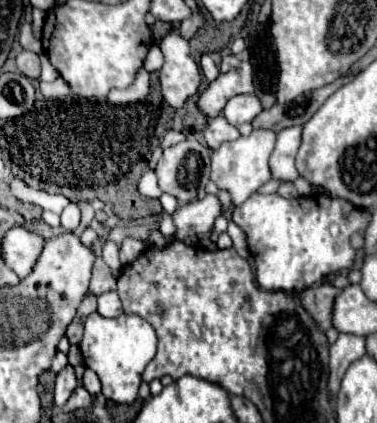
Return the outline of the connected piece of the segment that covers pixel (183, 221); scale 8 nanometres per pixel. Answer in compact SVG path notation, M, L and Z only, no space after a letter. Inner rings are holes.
M206 195L204 199L198 199L198 201L192 201L192 203L180 207L180 209L174 213L176 237L172 237L170 241L174 241L174 239L184 239L186 235L210 233L210 231L212 231L212 225L214 225L214 219L216 219L218 215L222 215L222 203L220 203L218 195Z

